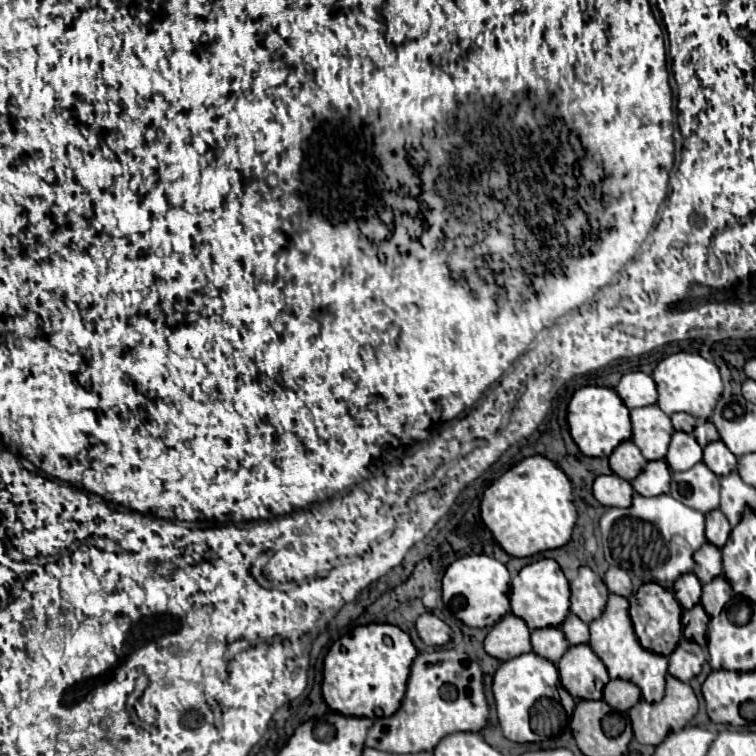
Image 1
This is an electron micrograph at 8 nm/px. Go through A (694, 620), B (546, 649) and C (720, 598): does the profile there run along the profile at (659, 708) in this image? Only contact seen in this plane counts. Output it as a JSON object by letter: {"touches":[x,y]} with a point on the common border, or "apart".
{"A":"apart","B":"apart","C":"apart"}

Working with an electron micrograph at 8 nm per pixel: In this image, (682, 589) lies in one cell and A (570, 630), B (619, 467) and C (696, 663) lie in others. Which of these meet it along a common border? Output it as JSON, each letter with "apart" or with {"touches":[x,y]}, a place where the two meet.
{"A":"apart","B":"apart","C":"apart"}

